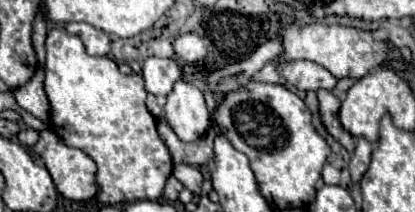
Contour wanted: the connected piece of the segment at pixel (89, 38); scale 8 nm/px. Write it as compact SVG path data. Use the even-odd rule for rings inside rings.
M66 23L66 31L72 35L78 35L82 39L82 43L86 45L86 51L90 55L108 55L110 53L110 37L100 31L94 29L88 23Z

